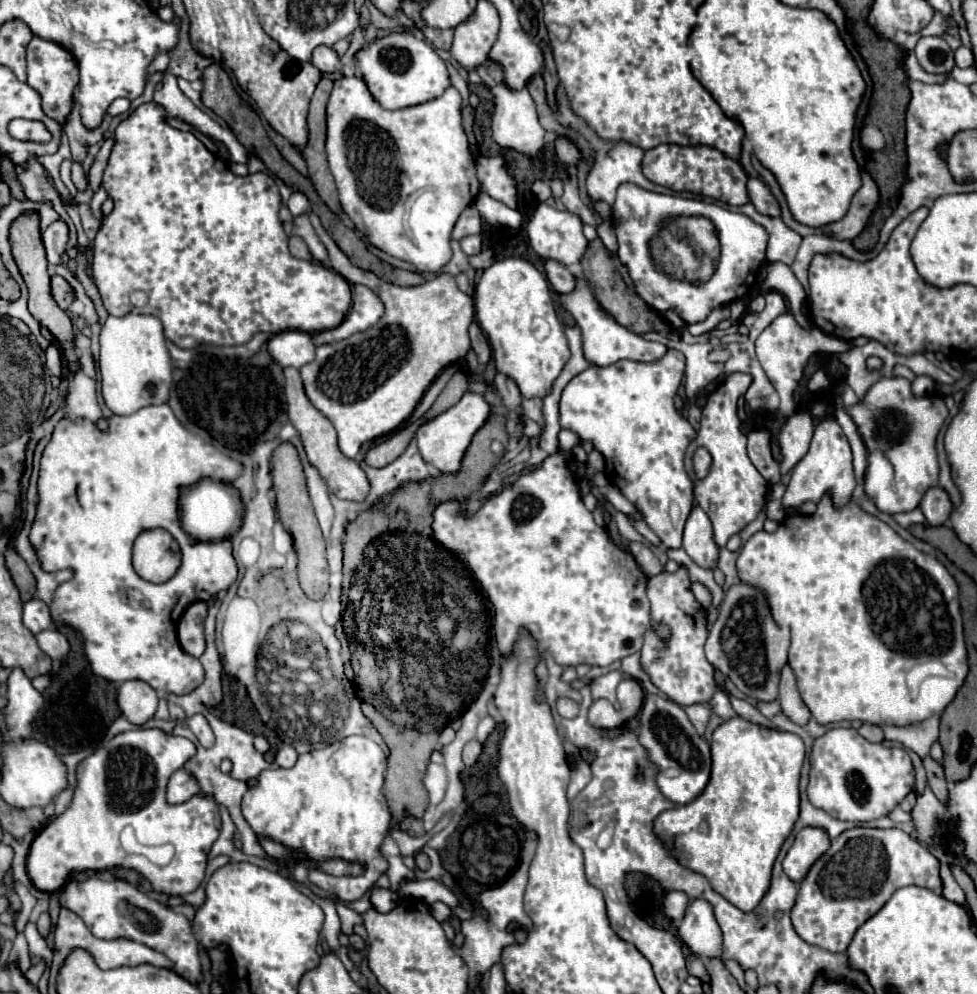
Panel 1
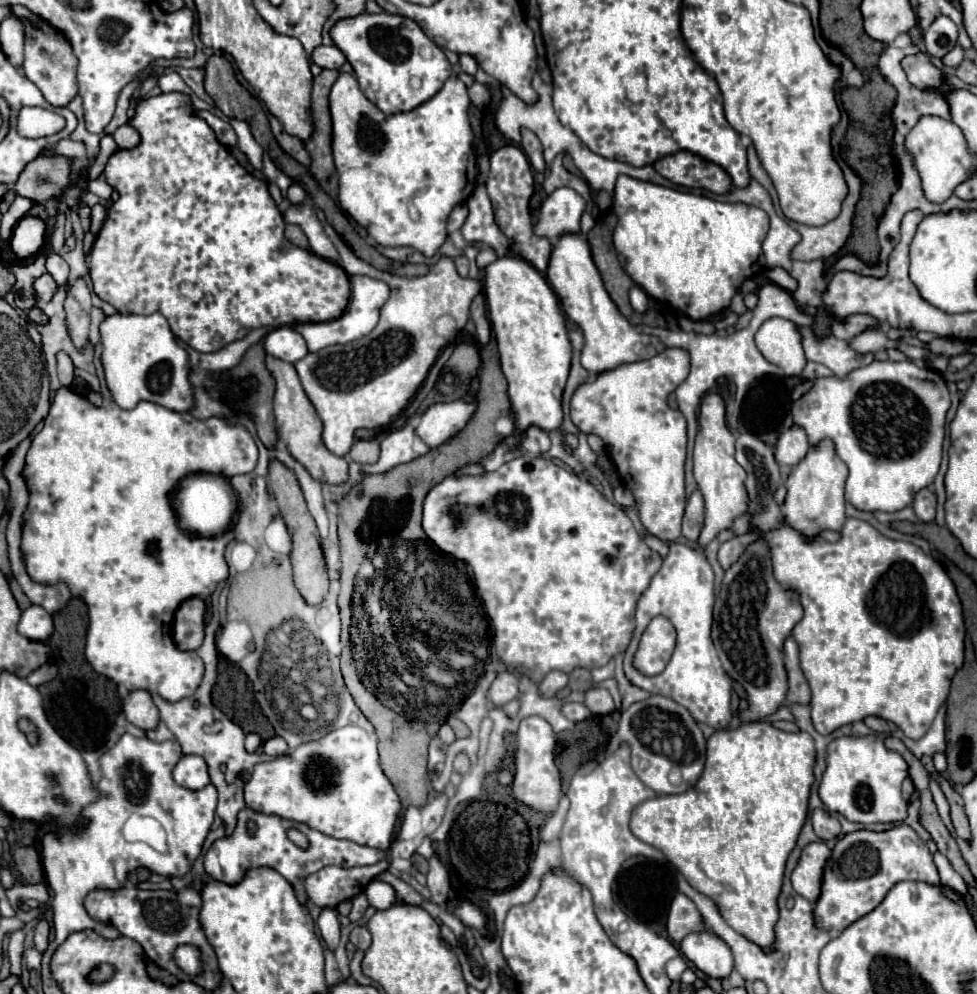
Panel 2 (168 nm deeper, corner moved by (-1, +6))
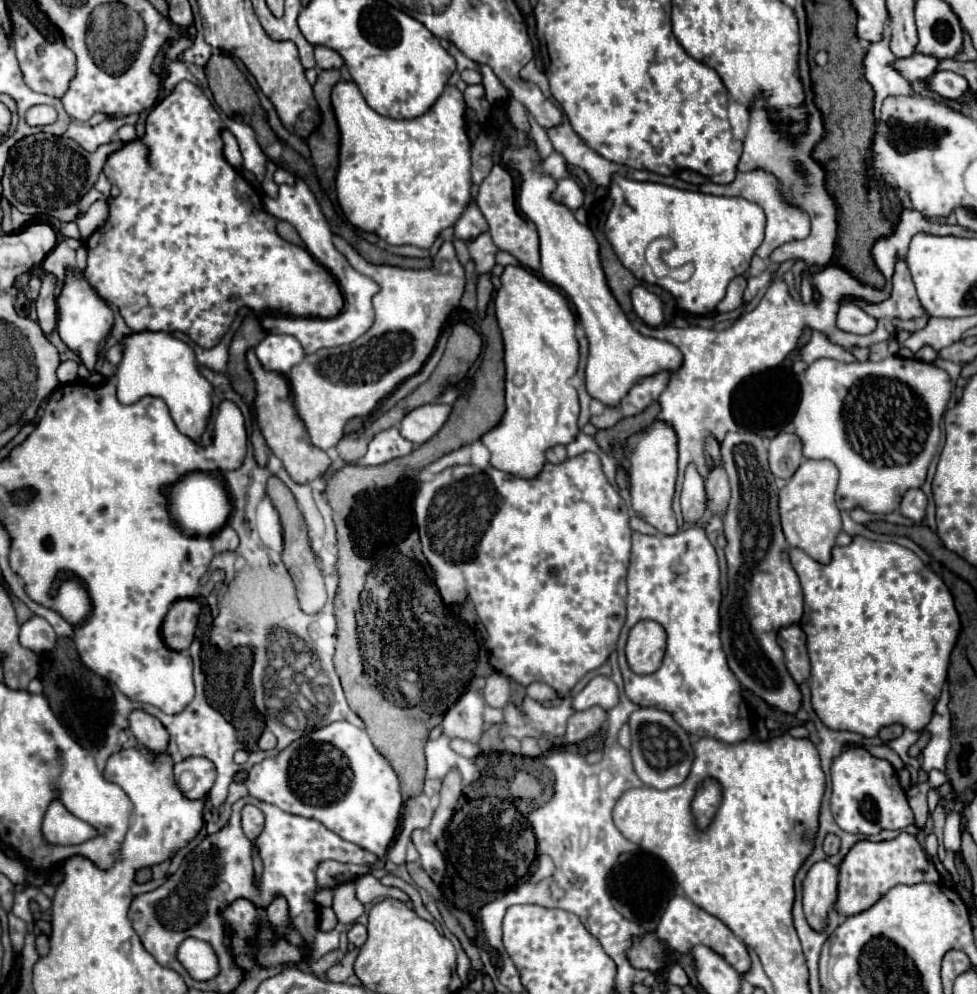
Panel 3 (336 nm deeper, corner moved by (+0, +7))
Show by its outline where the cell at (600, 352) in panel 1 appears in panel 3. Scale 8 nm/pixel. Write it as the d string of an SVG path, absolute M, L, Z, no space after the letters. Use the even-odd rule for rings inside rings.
M523 146L519 150L509 148L503 152L503 162L509 168L517 170L523 178L519 188L519 208L529 220L535 222L539 230L541 274L547 282L569 296L577 318L585 328L589 340L589 358L585 366L587 392L605 406L613 406L639 378L645 378L659 370L675 372L677 364L681 364L681 352L677 352L677 348L665 340L649 338L633 330L605 282L605 274L599 262L599 246L593 232L587 226L579 224L569 208L549 198L555 188L555 180L537 170L537 160L539 154L531 146Z

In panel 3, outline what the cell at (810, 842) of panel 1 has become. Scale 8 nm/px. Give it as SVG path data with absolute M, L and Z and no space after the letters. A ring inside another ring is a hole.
M827 860L815 862L815 864L811 866L811 870L807 872L805 880L803 880L803 910L805 910L805 916L807 916L809 924L811 924L815 930L823 930L823 926L825 926L825 916L827 916L827 912L833 908L835 898L837 898L837 866L833 866L833 864L827 862Z

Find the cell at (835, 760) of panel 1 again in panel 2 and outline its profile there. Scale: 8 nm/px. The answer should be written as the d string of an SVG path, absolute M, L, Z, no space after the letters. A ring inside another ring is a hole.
M840 737L828 745L828 767L820 783L820 799L828 811L836 811L854 823L900 823L908 817L908 803L902 799L902 781L906 777L906 761L886 749L880 737Z

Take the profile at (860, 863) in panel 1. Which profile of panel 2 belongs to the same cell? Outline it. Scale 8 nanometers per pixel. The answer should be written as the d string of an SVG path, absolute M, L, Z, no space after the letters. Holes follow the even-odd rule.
M894 825L888 831L854 831L838 839L832 857L824 869L822 893L814 903L816 923L822 929L842 931L872 909L880 905L884 895L900 881L914 879L926 881L930 885L940 885L940 877L936 865L932 861L932 853L926 843L916 835L908 825Z

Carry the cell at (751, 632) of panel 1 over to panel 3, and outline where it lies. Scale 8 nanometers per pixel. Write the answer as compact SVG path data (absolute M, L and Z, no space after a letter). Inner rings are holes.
M729 432L721 442L721 454L731 482L731 500L723 516L729 580L719 608L723 652L743 688L763 698L769 706L793 714L801 706L801 692L785 668L777 632L801 620L803 592L787 558L787 540L777 512L779 490L767 464L767 446L753 432Z

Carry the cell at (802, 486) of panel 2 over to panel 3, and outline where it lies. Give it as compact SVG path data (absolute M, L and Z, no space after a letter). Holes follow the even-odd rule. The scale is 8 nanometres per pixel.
M805 460L779 492L779 514L787 544L801 548L817 562L829 562L835 538L841 532L841 512L835 504L837 468L829 460Z

